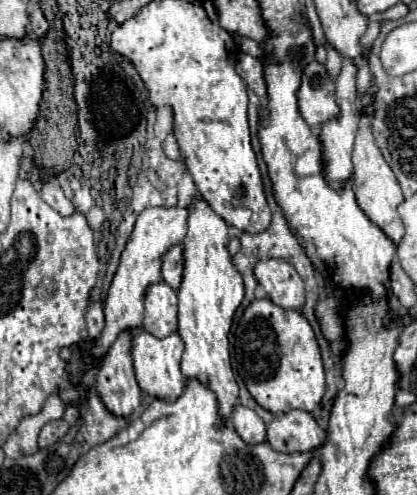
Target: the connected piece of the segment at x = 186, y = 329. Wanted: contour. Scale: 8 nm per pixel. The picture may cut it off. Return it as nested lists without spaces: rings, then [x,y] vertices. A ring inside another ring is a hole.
[[[196,197],[188,211],[188,233],[182,241],[184,275],[178,289],[178,335],[186,345],[182,355],[182,373],[186,379],[196,377],[208,385],[218,395],[220,415],[230,419],[238,399],[238,385],[230,367],[228,333],[232,317],[244,299],[244,283],[226,247],[230,241],[228,223],[216,215],[202,197]]]

